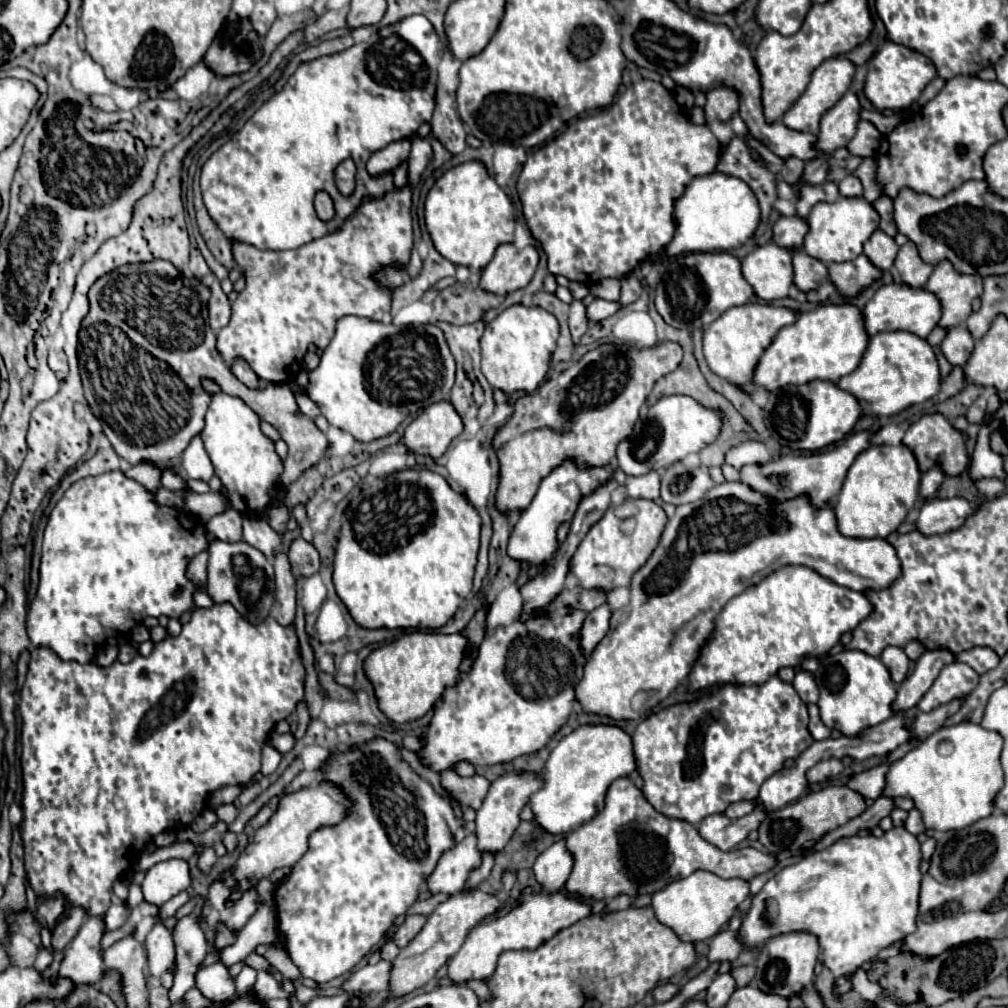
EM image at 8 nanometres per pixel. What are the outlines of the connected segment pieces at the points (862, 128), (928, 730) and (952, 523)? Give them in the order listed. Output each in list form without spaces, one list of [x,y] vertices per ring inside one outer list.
[[[860,120],[858,130],[846,148],[852,156],[860,156],[860,158],[874,156],[880,146],[880,138],[882,138],[882,134],[870,120]]]
[[[956,698],[954,702],[948,702],[946,706],[938,706],[938,710],[932,710],[928,714],[924,714],[924,712],[918,714],[916,720],[914,720],[914,734],[916,734],[916,738],[924,740],[926,736],[934,734],[934,730],[942,728],[946,718],[950,718],[952,714],[956,714],[960,710],[962,702],[964,702],[964,698]]]
[[[932,498],[924,502],[920,514],[916,518],[916,528],[920,534],[944,534],[956,530],[964,524],[964,520],[972,514],[968,502],[964,498]]]

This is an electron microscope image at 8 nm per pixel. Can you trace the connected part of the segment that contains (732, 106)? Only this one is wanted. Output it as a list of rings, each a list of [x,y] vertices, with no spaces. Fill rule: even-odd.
[[[716,88],[706,94],[706,106],[704,116],[706,124],[712,124],[716,120],[728,122],[728,118],[738,110],[738,94],[730,88]]]

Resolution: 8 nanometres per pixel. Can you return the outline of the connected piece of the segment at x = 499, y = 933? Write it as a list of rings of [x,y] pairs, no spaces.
[[[530,888],[522,892],[520,906],[510,910],[502,918],[494,918],[492,922],[482,922],[478,924],[462,944],[462,948],[450,958],[448,962],[448,978],[454,984],[466,984],[470,980],[482,980],[488,982],[496,970],[498,958],[502,952],[508,950],[536,950],[542,946],[542,942],[548,942],[554,938],[554,934],[570,928],[574,922],[580,922],[590,914],[590,906],[568,894],[554,894],[554,896],[544,896],[544,894],[534,894]]]

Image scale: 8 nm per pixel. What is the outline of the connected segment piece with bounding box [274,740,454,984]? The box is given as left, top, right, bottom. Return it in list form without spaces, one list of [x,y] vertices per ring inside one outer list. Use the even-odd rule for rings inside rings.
[[[372,740],[372,742],[368,742],[368,744],[360,746],[360,748],[350,748],[350,750],[346,750],[340,756],[330,756],[330,762],[322,768],[322,778],[326,778],[330,782],[336,782],[338,786],[342,786],[350,794],[350,798],[354,800],[352,810],[350,810],[348,818],[342,820],[338,826],[334,826],[334,828],[320,828],[308,838],[308,852],[304,854],[302,860],[298,860],[292,866],[290,878],[286,878],[276,888],[276,894],[274,894],[274,902],[276,902],[276,908],[278,908],[278,922],[280,922],[278,924],[280,926],[280,938],[284,942],[284,948],[288,952],[288,956],[292,958],[292,962],[302,972],[302,976],[312,978],[318,984],[324,984],[324,982],[330,982],[330,980],[342,976],[342,974],[348,974],[370,952],[370,948],[374,948],[384,938],[384,934],[392,928],[394,920],[398,916],[406,914],[408,908],[416,902],[416,898],[420,894],[420,886],[426,882],[426,878],[436,868],[438,858],[442,856],[442,852],[446,852],[448,848],[454,846],[452,832],[450,832],[450,828],[448,828],[448,824],[446,824],[446,820],[444,820],[444,816],[440,812],[440,804],[444,804],[444,798],[428,782],[424,782],[418,774],[414,774],[406,762],[402,762],[398,758],[398,752],[396,752],[394,744],[390,744],[386,740]]]

